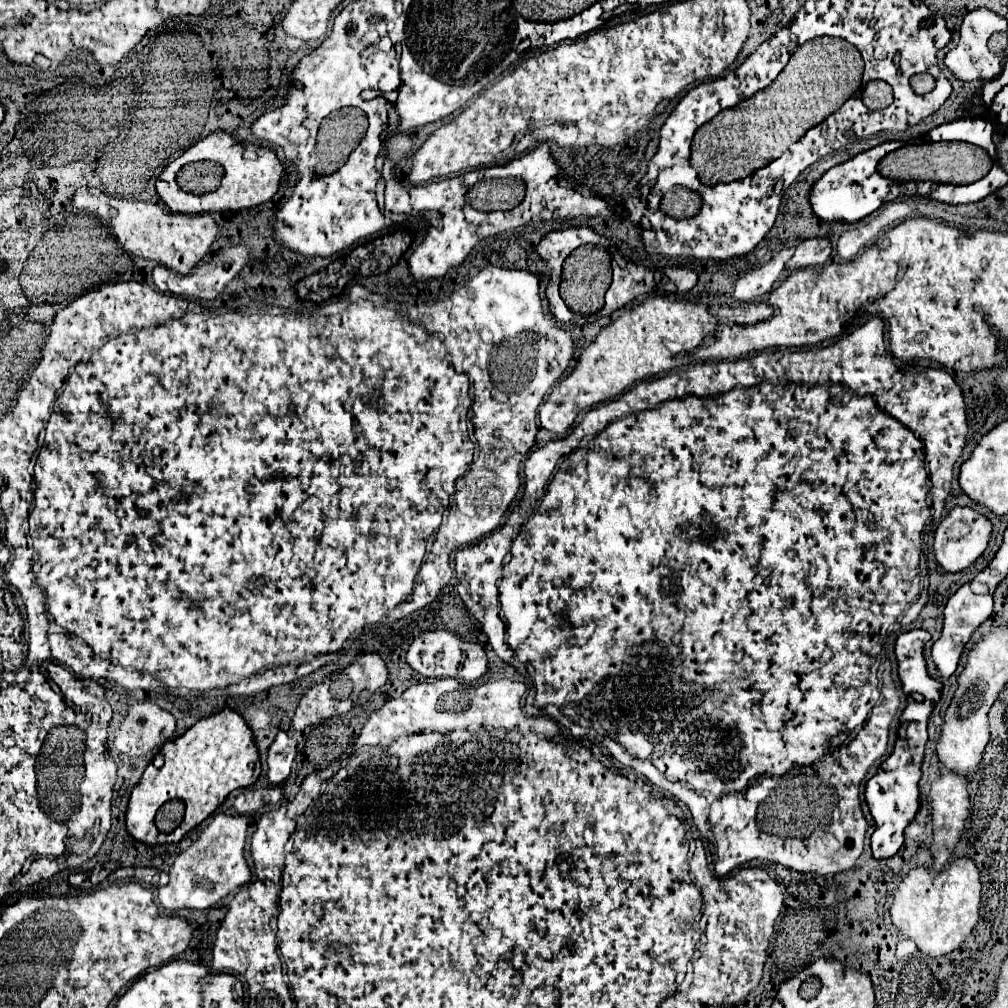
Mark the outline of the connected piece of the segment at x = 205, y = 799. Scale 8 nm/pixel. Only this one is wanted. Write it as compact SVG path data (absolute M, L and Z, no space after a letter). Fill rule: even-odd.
M230 708L196 722L182 736L164 744L162 754L166 758L164 766L154 768L152 764L148 764L142 780L134 786L130 794L126 810L128 832L138 842L146 842L150 846L180 842L194 826L206 820L232 790L252 786L262 772L254 734L242 714ZM174 798L180 798L186 804L186 814L182 824L174 832L162 834L154 824L154 816L166 800Z

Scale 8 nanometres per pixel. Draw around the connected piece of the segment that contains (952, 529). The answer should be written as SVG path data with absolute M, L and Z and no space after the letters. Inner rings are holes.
M958 506L954 510L950 510L950 514L940 522L940 526L936 528L936 538L934 538L934 552L936 552L936 560L938 564L946 570L946 572L958 572L968 568L972 562L976 562L982 552L986 550L988 542L990 542L990 532L992 532L992 524L986 516L978 514L976 510L968 508L968 506Z

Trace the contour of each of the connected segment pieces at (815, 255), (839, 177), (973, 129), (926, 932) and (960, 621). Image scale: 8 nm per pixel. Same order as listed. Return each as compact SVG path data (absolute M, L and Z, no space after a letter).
M808 238L796 246L796 254L786 264L790 270L806 266L822 266L832 254L832 242L828 238Z
M886 142L886 144L880 144L876 148L870 148L854 158L850 158L848 162L840 164L840 166L834 166L826 172L812 188L810 192L810 202L812 202L812 208L814 208L814 214L822 220L838 220L838 222L856 222L856 220L862 220L864 216L872 214L874 210L878 210L890 196L890 192L896 194L906 194L910 192L912 188L916 188L916 184L910 184L910 182L896 182L896 180L890 180L890 178L884 178L880 172L878 172L878 164L880 160L894 152L896 148L902 148L904 142Z
M964 118L942 124L930 132L930 138L934 142L938 140L962 140L970 144L978 144L986 148L988 152L994 154L994 144L992 144L992 134L994 134L994 124L982 118Z
M968 858L952 860L952 864L938 874L926 868L914 868L894 890L890 906L892 924L910 940L916 942L918 950L926 956L938 958L960 948L964 938L972 932L978 922L978 910L982 902L980 872Z
M966 583L961 586L954 595L950 597L950 610L944 612L944 628L942 628L942 636L940 640L932 646L932 660L936 662L938 666L938 672L944 676L944 678L950 678L956 668L958 668L958 660L960 660L960 654L964 652L964 646L966 642L970 640L972 632L992 616L992 596L986 594L986 596L976 596L972 594L970 590L970 584Z

